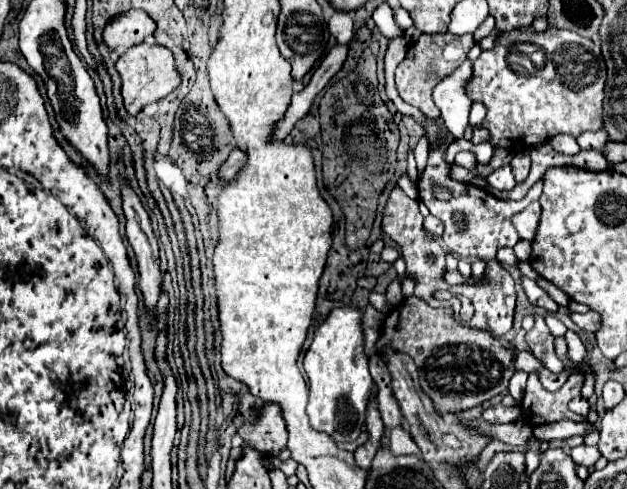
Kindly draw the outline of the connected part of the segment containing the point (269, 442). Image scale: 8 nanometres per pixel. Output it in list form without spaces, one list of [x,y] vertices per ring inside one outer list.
[[[267,403],[255,421],[243,423],[237,435],[245,443],[253,443],[257,451],[263,451],[269,457],[277,457],[279,451],[287,447],[285,421],[275,403]]]

